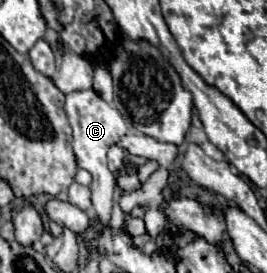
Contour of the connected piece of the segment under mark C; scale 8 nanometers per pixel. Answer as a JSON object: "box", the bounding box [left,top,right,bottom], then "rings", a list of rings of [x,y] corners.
{"box":[65,88,127,226],"rings":[[[93,88],[65,94],[65,114],[73,130],[73,152],[77,156],[77,164],[79,168],[85,168],[93,174],[93,182],[91,182],[93,208],[97,212],[99,224],[107,226],[111,220],[113,188],[115,188],[115,178],[107,168],[107,150],[113,144],[117,144],[121,136],[127,134],[127,124],[113,106],[109,106],[105,100],[101,100],[101,96],[97,96],[97,92],[93,92]]]}

